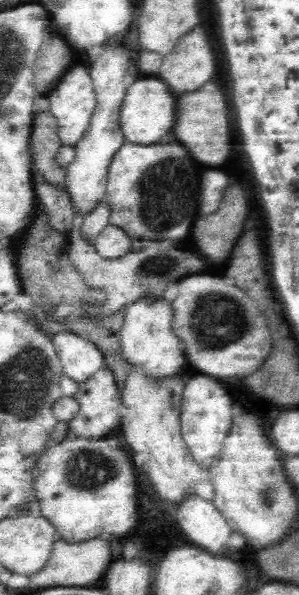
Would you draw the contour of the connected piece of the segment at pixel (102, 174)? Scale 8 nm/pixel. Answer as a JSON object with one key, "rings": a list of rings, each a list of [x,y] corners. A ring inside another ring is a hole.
{"rings":[[[122,38],[121,41],[115,41],[113,45],[103,45],[102,52],[97,57],[97,60],[89,65],[90,78],[92,79],[96,95],[96,106],[94,107],[90,123],[85,129],[85,135],[74,146],[74,160],[66,167],[66,176],[64,177],[64,187],[71,196],[72,207],[78,213],[83,213],[83,215],[87,214],[89,209],[95,207],[105,197],[109,165],[111,165],[113,156],[117,153],[117,150],[125,143],[121,131],[120,111],[126,89],[129,85],[129,83],[125,83],[125,75],[127,75],[131,63],[133,63],[133,58],[131,57],[129,46],[125,45],[125,40]]]}

